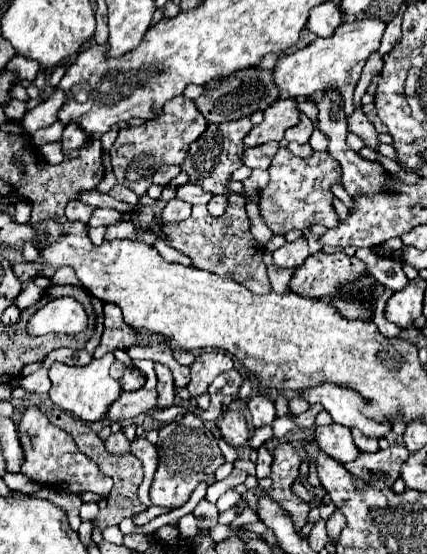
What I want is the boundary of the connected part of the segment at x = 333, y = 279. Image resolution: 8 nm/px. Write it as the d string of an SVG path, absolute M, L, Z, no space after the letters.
M318 251L296 269L290 289L298 295L322 299L334 295L340 287L354 283L356 279L368 277L366 265L346 253L324 253Z

